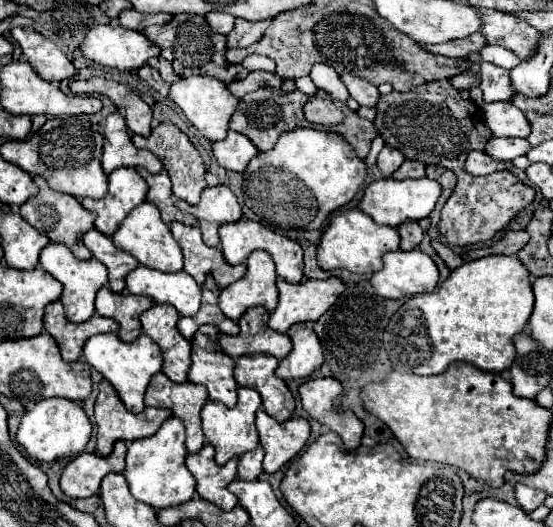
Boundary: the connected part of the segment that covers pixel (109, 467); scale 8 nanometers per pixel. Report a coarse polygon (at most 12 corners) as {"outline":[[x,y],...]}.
{"outline":[[125,442],[103,458],[79,454],[61,476],[69,498],[89,498],[109,472],[125,470]]}

